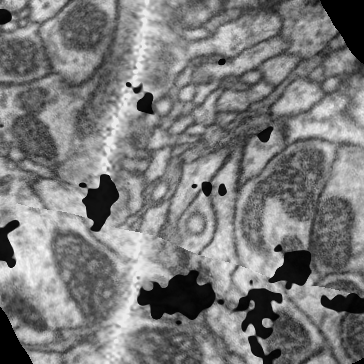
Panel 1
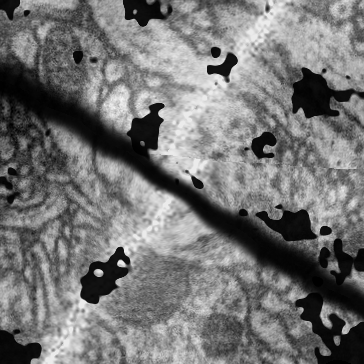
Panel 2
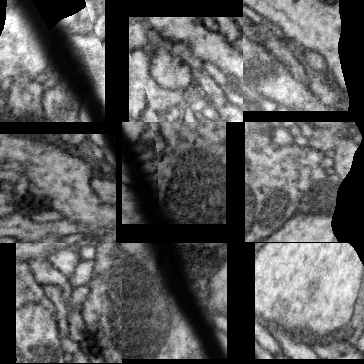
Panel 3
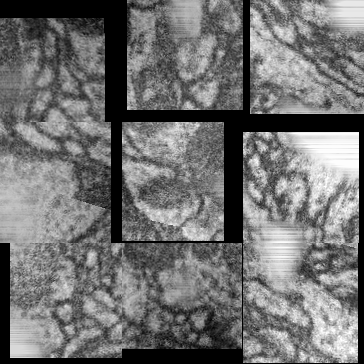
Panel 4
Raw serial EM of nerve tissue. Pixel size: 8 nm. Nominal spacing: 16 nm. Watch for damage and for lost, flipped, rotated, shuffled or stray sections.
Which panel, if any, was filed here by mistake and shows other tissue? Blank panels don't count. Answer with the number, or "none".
1

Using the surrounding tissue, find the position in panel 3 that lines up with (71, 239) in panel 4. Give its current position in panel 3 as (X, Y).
(278, 234)

